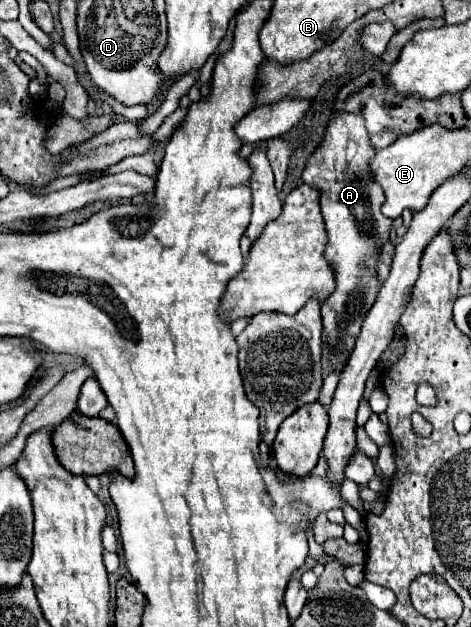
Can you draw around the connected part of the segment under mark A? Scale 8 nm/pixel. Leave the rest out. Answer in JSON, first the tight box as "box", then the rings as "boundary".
{"box":[302,114,394,374],"boundary":[[[340,114],[330,120],[322,146],[318,146],[318,154],[308,158],[302,172],[302,180],[320,192],[320,208],[328,234],[324,256],[336,278],[334,292],[322,302],[324,352],[336,374],[342,374],[354,350],[356,336],[360,334],[362,320],[376,302],[380,290],[376,266],[380,264],[384,244],[390,240],[394,222],[380,212],[382,190],[378,190],[378,186],[370,182],[370,174],[366,174],[366,158],[370,158],[370,154],[374,154],[374,148],[370,146],[362,118]]]}

